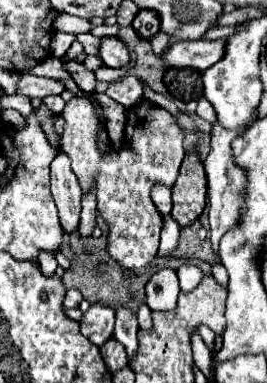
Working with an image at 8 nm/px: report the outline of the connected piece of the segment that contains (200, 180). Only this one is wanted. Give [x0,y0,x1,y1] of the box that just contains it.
[173,151,207,227]

